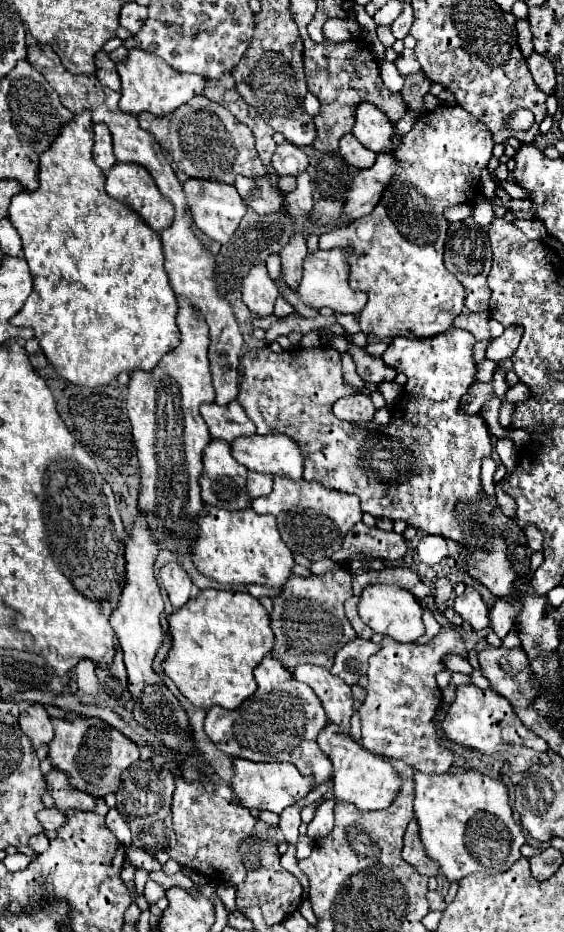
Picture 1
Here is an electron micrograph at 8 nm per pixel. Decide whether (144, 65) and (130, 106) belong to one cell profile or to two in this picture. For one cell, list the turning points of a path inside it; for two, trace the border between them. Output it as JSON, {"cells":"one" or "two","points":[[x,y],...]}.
{"cells":"one","points":[[143,101]]}

